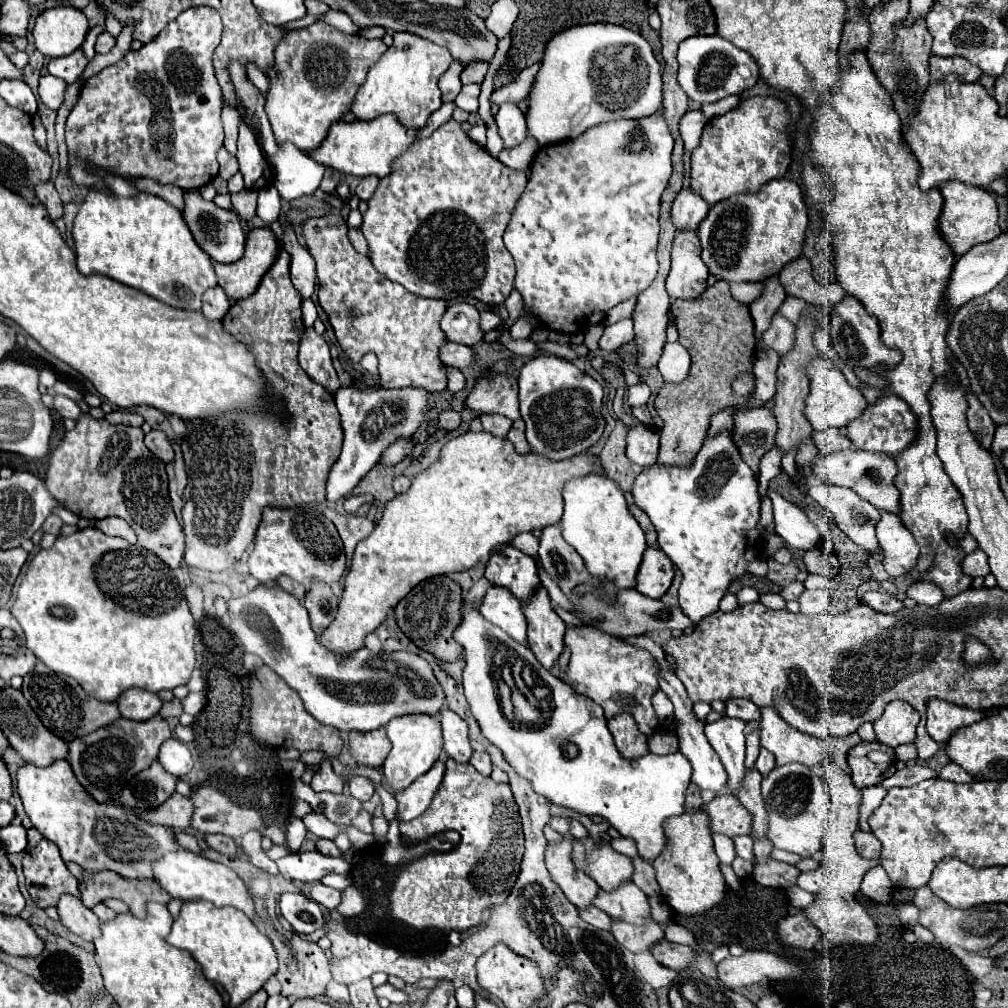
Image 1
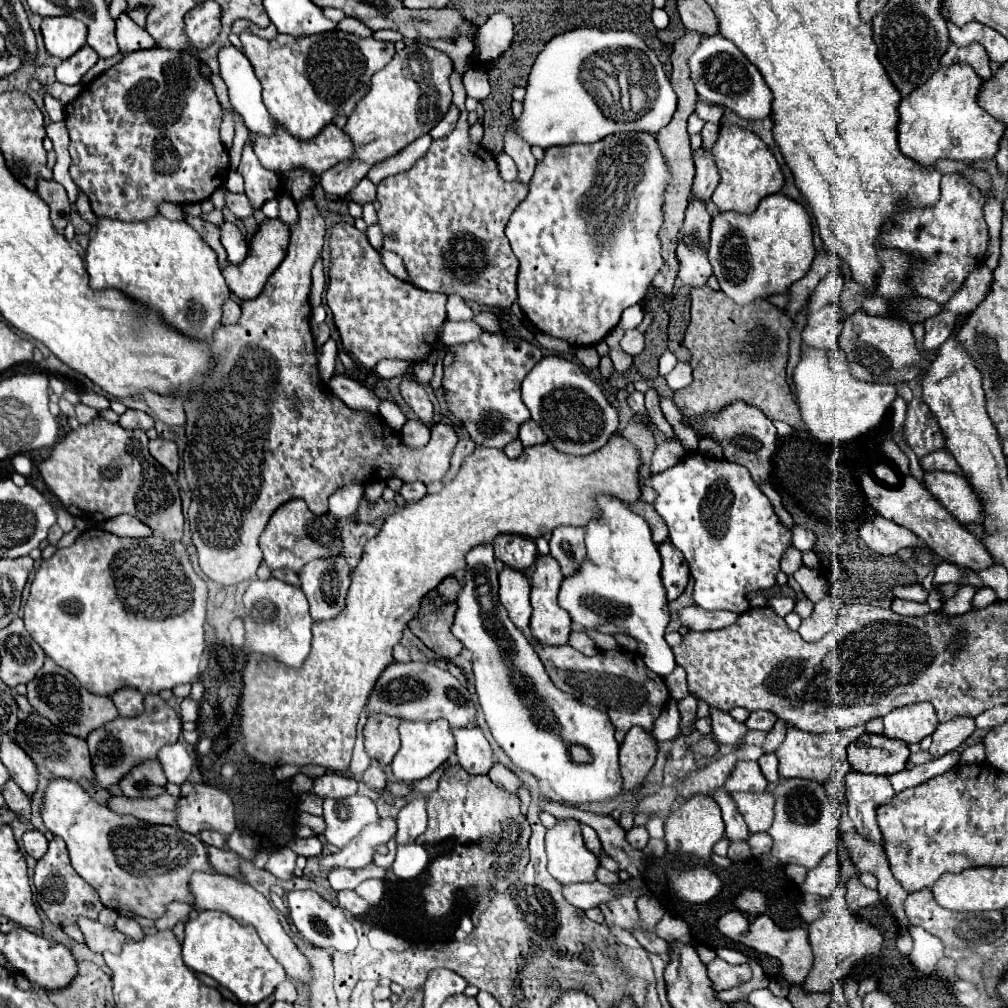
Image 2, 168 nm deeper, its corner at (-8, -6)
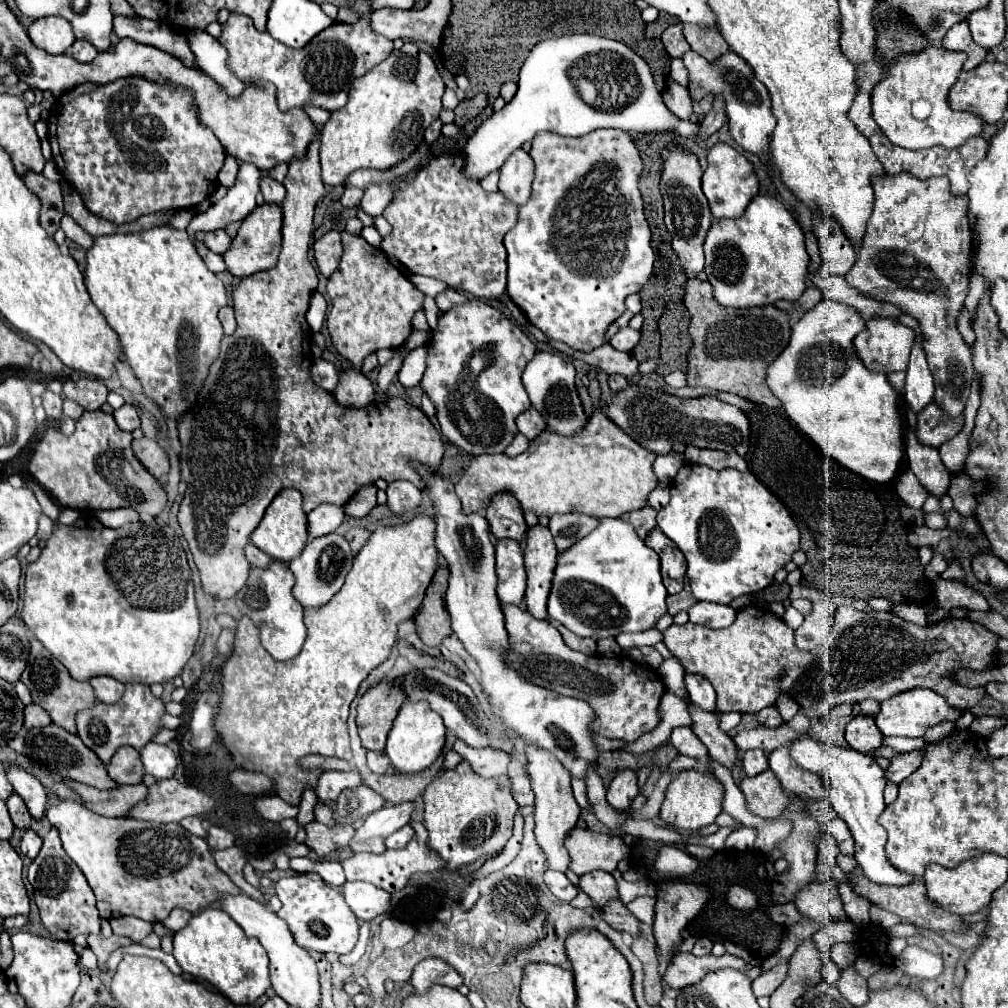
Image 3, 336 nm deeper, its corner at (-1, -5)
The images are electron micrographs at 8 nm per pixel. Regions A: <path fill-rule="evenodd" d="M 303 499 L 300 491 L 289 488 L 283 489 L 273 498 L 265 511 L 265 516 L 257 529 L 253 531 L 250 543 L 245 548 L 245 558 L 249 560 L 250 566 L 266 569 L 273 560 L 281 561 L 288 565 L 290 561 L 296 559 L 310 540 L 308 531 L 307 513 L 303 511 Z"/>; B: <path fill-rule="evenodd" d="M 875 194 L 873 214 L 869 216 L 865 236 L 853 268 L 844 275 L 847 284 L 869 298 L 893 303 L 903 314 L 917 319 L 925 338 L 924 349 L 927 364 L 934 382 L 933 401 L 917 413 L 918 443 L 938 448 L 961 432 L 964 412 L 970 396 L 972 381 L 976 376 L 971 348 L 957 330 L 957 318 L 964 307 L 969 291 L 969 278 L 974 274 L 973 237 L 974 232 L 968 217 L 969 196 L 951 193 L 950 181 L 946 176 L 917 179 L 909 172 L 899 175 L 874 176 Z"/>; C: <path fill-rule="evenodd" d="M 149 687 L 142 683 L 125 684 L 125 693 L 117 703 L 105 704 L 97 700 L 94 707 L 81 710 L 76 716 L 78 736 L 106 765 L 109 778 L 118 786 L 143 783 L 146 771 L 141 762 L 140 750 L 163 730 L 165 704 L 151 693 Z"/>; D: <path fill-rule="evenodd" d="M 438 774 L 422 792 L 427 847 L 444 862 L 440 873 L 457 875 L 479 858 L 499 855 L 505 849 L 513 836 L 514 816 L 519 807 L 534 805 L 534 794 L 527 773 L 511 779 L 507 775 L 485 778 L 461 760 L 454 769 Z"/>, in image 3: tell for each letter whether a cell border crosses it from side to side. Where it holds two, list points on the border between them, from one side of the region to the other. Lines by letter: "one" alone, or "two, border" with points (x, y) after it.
A: two, border (250, 542), (262, 550), (274, 559)
B: two, border (932, 402), (950, 416), (962, 415)
C: two, border (139, 751), (132, 746), (122, 746), (110, 758), (108, 766)
D: two, border (510, 779), (511, 794), (519, 806)

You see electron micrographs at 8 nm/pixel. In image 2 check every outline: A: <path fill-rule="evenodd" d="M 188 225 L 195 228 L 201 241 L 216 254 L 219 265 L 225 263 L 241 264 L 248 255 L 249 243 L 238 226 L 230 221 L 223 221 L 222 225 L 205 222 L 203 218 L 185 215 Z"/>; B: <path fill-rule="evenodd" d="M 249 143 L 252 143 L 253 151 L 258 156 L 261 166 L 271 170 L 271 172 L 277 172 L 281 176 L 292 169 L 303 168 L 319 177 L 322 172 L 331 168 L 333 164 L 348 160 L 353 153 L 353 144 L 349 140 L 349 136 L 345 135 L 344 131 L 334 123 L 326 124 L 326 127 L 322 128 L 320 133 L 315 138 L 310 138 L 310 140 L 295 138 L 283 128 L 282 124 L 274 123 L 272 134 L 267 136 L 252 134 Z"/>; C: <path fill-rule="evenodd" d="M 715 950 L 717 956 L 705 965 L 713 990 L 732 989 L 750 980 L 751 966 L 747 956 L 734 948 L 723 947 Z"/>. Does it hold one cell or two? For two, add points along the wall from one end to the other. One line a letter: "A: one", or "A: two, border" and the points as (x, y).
A: two, border (219, 225), (220, 242), (225, 249), (227, 262)
B: one
C: two, border (717, 956), (732, 964), (748, 963)

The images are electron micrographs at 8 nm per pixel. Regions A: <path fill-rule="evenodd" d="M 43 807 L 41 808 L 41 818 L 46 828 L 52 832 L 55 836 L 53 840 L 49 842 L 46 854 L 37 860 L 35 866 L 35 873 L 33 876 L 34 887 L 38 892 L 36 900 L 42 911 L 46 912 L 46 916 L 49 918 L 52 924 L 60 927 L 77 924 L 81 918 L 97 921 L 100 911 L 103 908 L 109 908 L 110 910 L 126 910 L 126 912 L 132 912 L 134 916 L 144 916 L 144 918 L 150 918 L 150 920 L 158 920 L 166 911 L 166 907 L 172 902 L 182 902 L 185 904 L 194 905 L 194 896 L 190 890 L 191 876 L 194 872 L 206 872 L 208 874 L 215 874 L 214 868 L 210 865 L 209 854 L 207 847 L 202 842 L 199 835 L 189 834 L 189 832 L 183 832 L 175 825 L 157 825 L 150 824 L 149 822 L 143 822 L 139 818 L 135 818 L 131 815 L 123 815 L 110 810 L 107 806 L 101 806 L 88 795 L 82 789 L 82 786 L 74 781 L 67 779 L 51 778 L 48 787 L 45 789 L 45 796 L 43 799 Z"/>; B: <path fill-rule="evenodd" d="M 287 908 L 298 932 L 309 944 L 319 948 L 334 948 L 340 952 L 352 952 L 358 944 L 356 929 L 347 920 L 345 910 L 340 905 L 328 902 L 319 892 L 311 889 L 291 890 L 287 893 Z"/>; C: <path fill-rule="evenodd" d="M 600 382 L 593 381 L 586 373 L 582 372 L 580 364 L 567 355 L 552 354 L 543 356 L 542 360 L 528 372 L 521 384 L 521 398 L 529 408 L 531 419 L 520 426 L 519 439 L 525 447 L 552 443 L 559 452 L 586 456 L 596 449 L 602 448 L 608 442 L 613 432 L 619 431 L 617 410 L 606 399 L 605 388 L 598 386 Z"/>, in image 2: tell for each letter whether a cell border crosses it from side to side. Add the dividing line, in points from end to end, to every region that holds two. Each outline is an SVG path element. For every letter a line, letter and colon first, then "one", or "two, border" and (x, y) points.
A: two, border (55, 837), (58, 836), (65, 844), (71, 867), (95, 889), (99, 900), (105, 906)
B: one
C: two, border (530, 419), (533, 419), (543, 431), (547, 441)

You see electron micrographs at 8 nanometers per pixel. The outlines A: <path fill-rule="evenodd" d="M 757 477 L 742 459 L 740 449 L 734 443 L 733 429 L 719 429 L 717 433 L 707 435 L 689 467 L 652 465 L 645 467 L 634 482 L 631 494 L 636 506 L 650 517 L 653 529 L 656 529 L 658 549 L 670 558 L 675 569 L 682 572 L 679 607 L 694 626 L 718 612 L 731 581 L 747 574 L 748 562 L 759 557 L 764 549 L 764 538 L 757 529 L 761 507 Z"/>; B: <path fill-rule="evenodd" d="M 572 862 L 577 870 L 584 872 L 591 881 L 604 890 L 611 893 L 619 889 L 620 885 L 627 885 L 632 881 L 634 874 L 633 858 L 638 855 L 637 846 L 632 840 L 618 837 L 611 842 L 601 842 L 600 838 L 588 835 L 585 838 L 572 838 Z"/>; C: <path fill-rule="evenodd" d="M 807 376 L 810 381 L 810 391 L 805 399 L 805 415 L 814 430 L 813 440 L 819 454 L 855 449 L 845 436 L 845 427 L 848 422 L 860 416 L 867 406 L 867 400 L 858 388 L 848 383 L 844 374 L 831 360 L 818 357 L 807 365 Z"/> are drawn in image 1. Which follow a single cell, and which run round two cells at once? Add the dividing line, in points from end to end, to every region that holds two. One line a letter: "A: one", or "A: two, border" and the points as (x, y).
A: one
B: two, border (611, 842), (610, 844), (618, 852), (623, 852), (632, 859)
C: two, border (843, 428), (828, 427), (814, 431)

